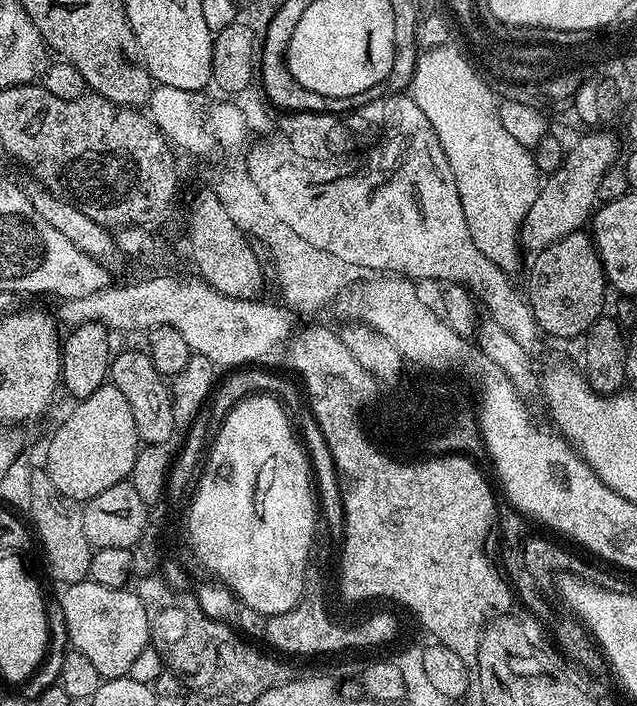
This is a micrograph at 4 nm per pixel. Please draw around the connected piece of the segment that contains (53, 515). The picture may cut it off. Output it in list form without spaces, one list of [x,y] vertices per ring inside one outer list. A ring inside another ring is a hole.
[[[36,470],[29,476],[26,505],[29,516],[27,519],[34,529],[35,539],[36,536],[40,539],[40,548],[44,551],[49,574],[60,586],[77,584],[89,579],[90,558],[94,549],[86,538],[86,529],[82,527],[84,509],[81,501],[66,498],[66,494],[62,494],[62,490],[58,490],[58,486],[50,482],[47,471]]]

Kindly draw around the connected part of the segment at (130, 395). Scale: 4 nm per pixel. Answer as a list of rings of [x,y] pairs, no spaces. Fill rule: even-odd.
[[[128,348],[125,352],[117,351],[112,358],[110,383],[118,386],[130,402],[130,414],[134,414],[134,426],[144,444],[168,444],[175,434],[178,421],[175,418],[170,384],[147,354],[147,351]]]

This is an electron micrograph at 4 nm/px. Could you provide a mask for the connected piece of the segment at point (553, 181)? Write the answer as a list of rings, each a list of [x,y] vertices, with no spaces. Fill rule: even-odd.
[[[589,131],[589,136],[582,137],[572,149],[565,151],[560,168],[541,183],[538,198],[534,198],[534,206],[530,206],[520,227],[520,247],[525,253],[546,250],[546,246],[554,246],[554,242],[566,238],[566,234],[581,231],[589,223],[598,204],[596,195],[602,174],[613,168],[621,155],[620,144],[610,132]]]

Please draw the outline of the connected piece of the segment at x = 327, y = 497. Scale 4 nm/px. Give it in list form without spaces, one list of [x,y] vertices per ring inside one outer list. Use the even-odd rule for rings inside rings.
[[[248,366],[243,370],[232,370],[225,376],[228,377],[226,377],[224,381],[221,379],[219,383],[215,385],[214,391],[210,396],[212,416],[216,419],[216,422],[224,421],[226,414],[230,414],[232,407],[234,407],[239,400],[244,400],[247,396],[253,394],[267,394],[276,397],[290,413],[291,419],[298,425],[303,439],[307,441],[310,448],[310,443],[312,443],[313,449],[311,448],[310,452],[310,467],[314,473],[314,488],[318,493],[318,504],[322,509],[323,523],[325,520],[325,522],[328,523],[329,530],[336,532],[336,534],[343,533],[344,507],[342,506],[342,498],[340,497],[340,480],[336,476],[334,458],[330,454],[330,450],[324,447],[324,435],[320,433],[320,428],[316,424],[316,419],[312,416],[312,409],[308,407],[301,389],[297,387],[297,385],[296,389],[290,381],[283,380],[282,377],[275,376],[272,372],[263,372],[263,370],[260,369],[260,366]]]

